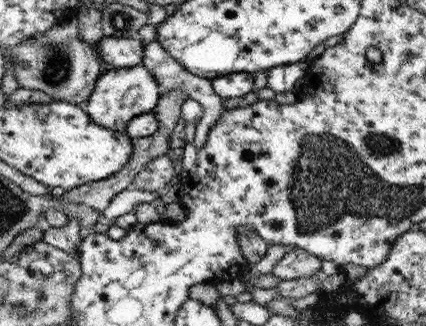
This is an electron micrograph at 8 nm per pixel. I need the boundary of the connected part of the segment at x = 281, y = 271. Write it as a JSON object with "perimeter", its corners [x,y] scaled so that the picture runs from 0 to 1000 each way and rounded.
{"perimeter":[[[700,758],[676,761],[671,779],[638,825],[660,859],[732,847],[754,837],[754,794]]]}

